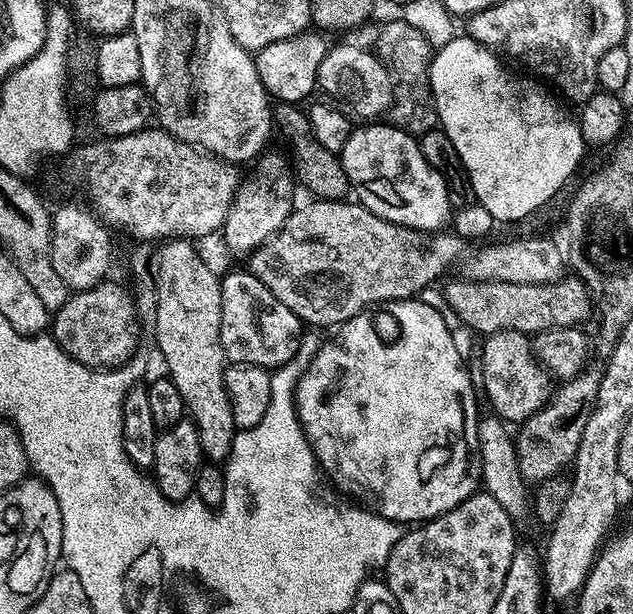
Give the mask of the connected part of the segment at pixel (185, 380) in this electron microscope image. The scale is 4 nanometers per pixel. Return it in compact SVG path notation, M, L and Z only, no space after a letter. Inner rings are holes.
M171 238L169 240L162 240L157 243L158 246L154 250L154 255L148 258L148 265L150 268L150 280L152 283L152 291L154 290L154 338L158 341L158 350L162 353L162 362L166 365L165 373L172 380L172 384L176 384L176 389L180 391L180 396L184 400L186 409L188 411L189 421L194 423L198 439L200 440L200 448L202 449L203 459L209 460L214 464L222 464L229 459L230 449L234 447L234 435L236 427L234 424L234 417L232 416L232 404L230 397L226 391L226 381L224 380L224 372L227 368L226 353L220 344L220 312L222 311L222 284L219 275L214 275L214 270L205 262L204 259L198 255L198 250L193 241L184 238Z

